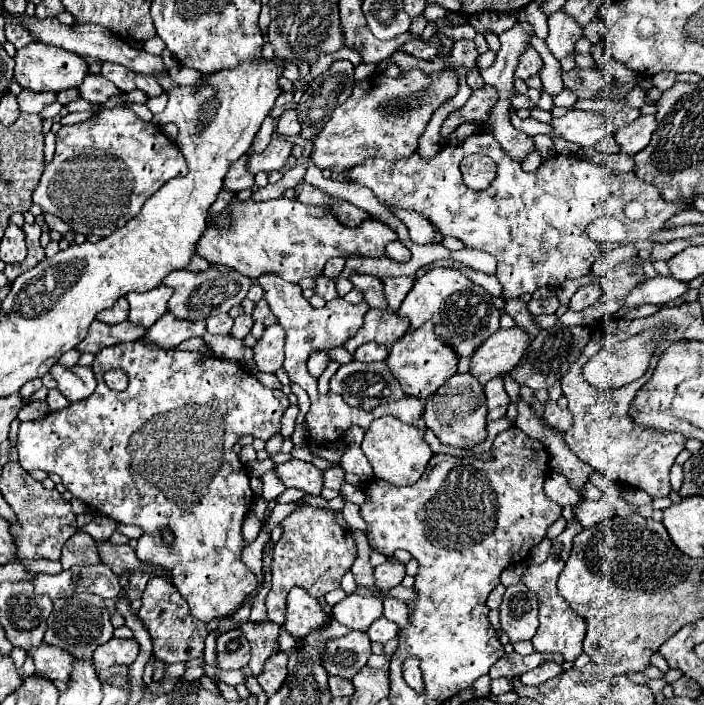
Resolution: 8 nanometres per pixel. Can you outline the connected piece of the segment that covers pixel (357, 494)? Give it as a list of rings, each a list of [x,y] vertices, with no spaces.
[[[343,481],[343,485],[341,485],[341,493],[347,497],[347,501],[351,501],[351,503],[357,503],[357,505],[361,505],[363,501],[365,501],[365,495],[363,495],[363,491],[357,491],[351,483],[347,483],[347,481]]]

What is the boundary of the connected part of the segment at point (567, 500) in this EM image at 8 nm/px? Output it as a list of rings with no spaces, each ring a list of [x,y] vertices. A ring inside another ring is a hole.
[[[549,473],[545,479],[545,493],[551,501],[555,501],[561,507],[575,507],[579,503],[579,493],[561,477],[561,473]]]

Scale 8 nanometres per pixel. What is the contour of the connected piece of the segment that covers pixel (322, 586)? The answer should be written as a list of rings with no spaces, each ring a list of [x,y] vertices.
[[[295,505],[295,509],[281,521],[283,535],[275,543],[273,553],[273,587],[267,595],[269,621],[283,625],[285,621],[285,597],[293,585],[301,585],[309,595],[323,597],[325,593],[339,589],[345,571],[353,565],[357,549],[347,531],[335,523],[333,511],[315,509],[309,505]]]

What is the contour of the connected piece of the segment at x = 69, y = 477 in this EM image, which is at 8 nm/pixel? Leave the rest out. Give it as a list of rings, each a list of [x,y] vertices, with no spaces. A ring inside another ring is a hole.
[[[141,339],[133,341],[133,343],[119,343],[113,345],[109,349],[103,349],[101,353],[97,353],[97,359],[93,361],[93,371],[97,377],[97,389],[91,397],[87,397],[85,401],[79,403],[71,403],[61,411],[49,413],[39,421],[27,421],[21,423],[19,427],[19,463],[25,471],[33,471],[33,469],[41,469],[45,473],[57,473],[65,485],[65,489],[69,489],[73,493],[73,497],[81,499],[83,503],[87,503],[97,515],[105,515],[111,517],[117,523],[127,523],[127,525],[137,525],[143,529],[143,535],[137,540],[135,553],[138,559],[145,563],[153,563],[153,565],[163,565],[165,569],[171,571],[173,575],[173,583],[179,585],[179,593],[187,599],[193,617],[209,623],[215,617],[223,617],[223,615],[233,615],[241,601],[255,591],[257,587],[257,577],[245,567],[245,563],[241,561],[241,549],[247,545],[241,537],[241,523],[243,517],[247,515],[247,511],[253,505],[253,491],[249,487],[249,473],[243,469],[243,463],[237,459],[237,455],[233,453],[233,445],[237,443],[237,439],[241,435],[252,435],[263,441],[267,441],[269,437],[279,433],[281,425],[281,415],[285,413],[285,409],[289,407],[289,399],[281,389],[267,389],[263,387],[253,375],[249,375],[239,363],[231,361],[231,359],[219,359],[219,357],[205,357],[199,353],[189,353],[189,351],[179,351],[179,349],[159,349],[155,345],[145,345]],[[111,369],[121,369],[129,383],[127,389],[123,391],[111,391],[103,379],[103,375]],[[163,527],[171,527],[175,533],[175,541],[171,547],[163,545],[161,541],[161,529]]]

